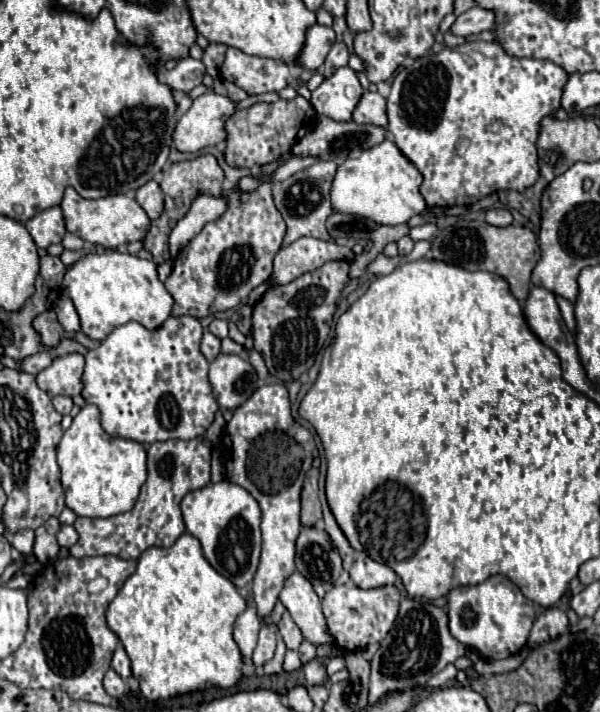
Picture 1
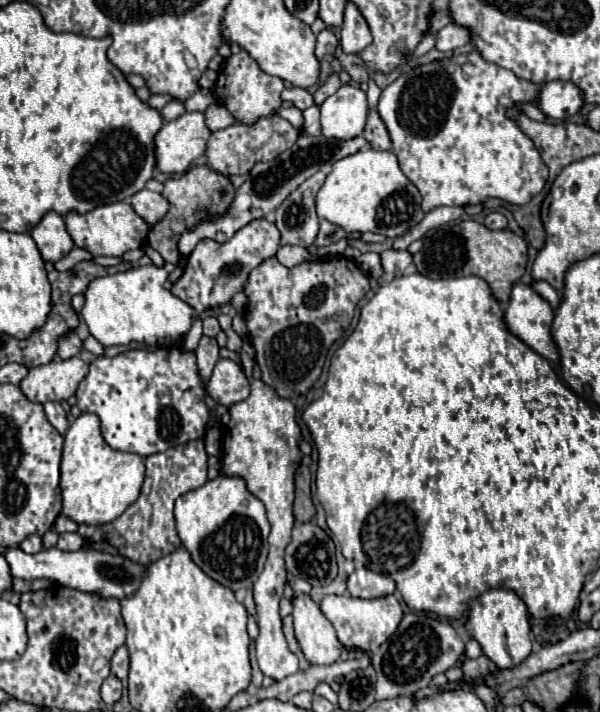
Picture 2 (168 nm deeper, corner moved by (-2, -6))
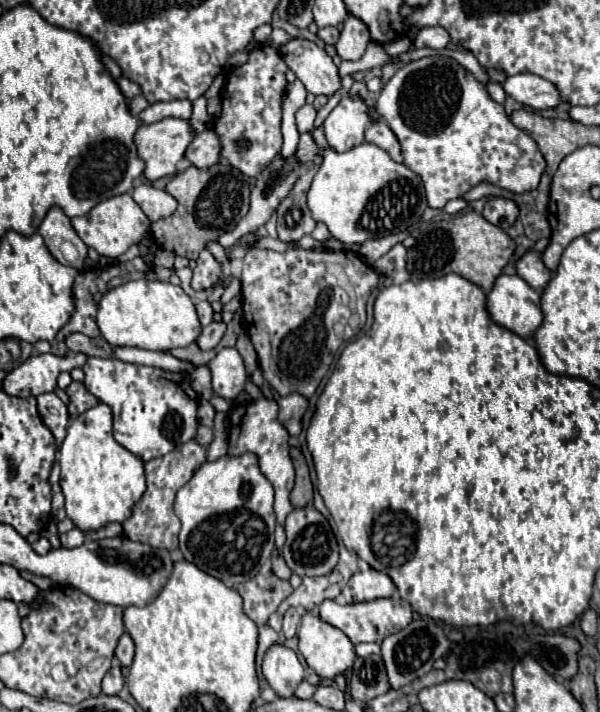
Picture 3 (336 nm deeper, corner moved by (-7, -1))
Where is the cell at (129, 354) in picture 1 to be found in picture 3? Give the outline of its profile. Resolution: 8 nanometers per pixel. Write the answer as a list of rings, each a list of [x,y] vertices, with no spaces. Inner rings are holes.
[[[89,358],[83,366],[85,372],[85,388],[103,404],[107,404],[113,412],[113,436],[115,440],[125,446],[129,452],[139,456],[143,462],[149,462],[151,458],[165,456],[173,448],[189,442],[197,434],[197,406],[199,396],[191,386],[189,374],[171,372],[171,370],[159,370],[153,366],[139,366],[139,364],[127,364],[115,358]]]

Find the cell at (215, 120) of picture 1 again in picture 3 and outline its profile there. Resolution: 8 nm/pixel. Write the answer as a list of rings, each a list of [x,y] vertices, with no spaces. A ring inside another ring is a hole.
[[[165,118],[143,124],[135,134],[139,156],[145,160],[145,178],[157,180],[177,172],[177,162],[185,158],[187,146],[193,142],[195,130],[189,120]]]

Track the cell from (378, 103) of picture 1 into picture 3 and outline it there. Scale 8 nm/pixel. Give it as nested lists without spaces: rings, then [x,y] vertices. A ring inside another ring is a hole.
[[[375,120],[367,130],[365,130],[365,140],[387,150],[389,156],[395,160],[395,162],[401,162],[401,150],[399,150],[399,142],[393,134],[393,130],[387,126],[385,120]]]

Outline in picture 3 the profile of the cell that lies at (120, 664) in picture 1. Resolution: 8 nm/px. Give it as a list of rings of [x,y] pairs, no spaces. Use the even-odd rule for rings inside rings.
[[[125,632],[117,644],[117,650],[115,650],[115,656],[119,660],[121,666],[131,666],[133,662],[133,654],[135,654],[135,646],[133,646],[133,640],[131,636]]]

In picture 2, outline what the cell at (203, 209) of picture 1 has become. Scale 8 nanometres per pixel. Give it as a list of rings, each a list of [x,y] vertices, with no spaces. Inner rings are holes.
[[[302,135],[296,139],[296,143],[280,153],[274,161],[268,163],[256,163],[250,169],[248,179],[244,181],[244,185],[236,191],[234,203],[230,205],[230,211],[222,217],[216,219],[214,223],[202,223],[198,227],[194,227],[194,231],[188,231],[186,235],[182,235],[182,239],[178,241],[178,249],[182,255],[190,255],[196,247],[196,243],[200,243],[202,239],[214,239],[218,243],[224,243],[228,239],[232,239],[232,235],[242,229],[244,225],[248,225],[254,219],[264,219],[270,211],[274,211],[278,205],[282,205],[282,201],[302,183],[306,181],[310,175],[314,175],[316,171],[330,171],[330,165],[346,155],[356,153],[360,147],[364,147],[366,141],[364,137],[358,139],[350,139],[350,141],[336,141],[336,139],[326,139],[326,137],[312,137],[312,135]]]

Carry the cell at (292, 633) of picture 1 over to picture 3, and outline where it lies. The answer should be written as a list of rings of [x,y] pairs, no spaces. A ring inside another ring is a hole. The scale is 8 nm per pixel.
[[[289,608],[285,612],[285,618],[283,618],[283,636],[285,638],[293,638],[297,634],[297,628],[299,628],[299,622],[301,622],[301,616],[295,608]]]

